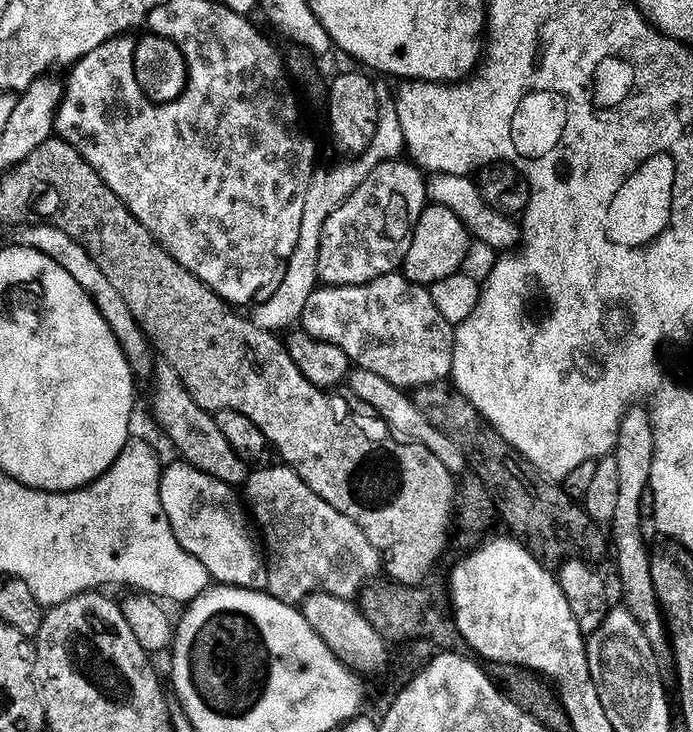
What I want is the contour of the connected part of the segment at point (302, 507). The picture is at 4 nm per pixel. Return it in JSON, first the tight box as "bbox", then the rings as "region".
{"bbox":[246,466,382,606],"region":[[[287,466],[279,467],[264,468],[261,472],[253,471],[246,485],[247,507],[253,517],[256,515],[256,520],[264,531],[264,544],[268,547],[268,554],[266,550],[268,595],[282,601],[283,604],[293,606],[302,605],[308,596],[316,592],[336,595],[346,600],[359,597],[365,584],[381,575],[382,557],[379,550],[369,542],[368,535],[354,521],[334,510],[334,506],[330,506],[322,498],[318,498],[318,494],[314,494],[314,490],[310,490],[306,482],[302,482],[302,478],[294,469]]]}

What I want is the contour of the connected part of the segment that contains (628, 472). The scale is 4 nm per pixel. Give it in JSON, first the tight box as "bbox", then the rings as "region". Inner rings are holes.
{"bbox":[611,406,669,650],"region":[[[633,406],[628,409],[620,424],[620,437],[616,439],[614,455],[618,470],[622,474],[622,494],[618,494],[618,514],[614,514],[611,529],[616,530],[616,546],[620,562],[620,580],[624,583],[626,607],[632,617],[646,630],[646,638],[658,650],[669,647],[669,632],[665,619],[657,604],[654,578],[652,577],[652,556],[644,545],[644,532],[640,529],[640,511],[646,504],[646,489],[652,483],[652,463],[656,457],[656,427],[652,425],[652,412],[649,409]]]}

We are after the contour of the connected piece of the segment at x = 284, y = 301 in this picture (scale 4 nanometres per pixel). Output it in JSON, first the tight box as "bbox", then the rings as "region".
{"bbox":[250,154,377,334],"region":[[[364,154],[359,158],[348,158],[345,164],[340,164],[337,168],[321,167],[317,171],[306,194],[302,234],[298,238],[298,246],[294,254],[288,259],[288,267],[284,269],[284,279],[275,285],[265,304],[257,303],[251,309],[253,310],[252,316],[250,315],[251,323],[260,325],[260,328],[267,332],[280,334],[293,327],[292,320],[299,321],[303,317],[306,302],[310,302],[310,294],[316,291],[320,280],[320,247],[326,222],[352,197],[354,190],[358,190],[358,186],[362,186],[362,182],[370,178],[370,174],[377,166],[377,161],[371,160],[370,157],[371,155]]]}

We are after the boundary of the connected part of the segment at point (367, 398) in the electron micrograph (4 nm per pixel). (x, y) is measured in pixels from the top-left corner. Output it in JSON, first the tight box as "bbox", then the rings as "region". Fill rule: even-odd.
{"bbox":[349,368,468,476],"region":[[[356,368],[349,373],[349,386],[353,394],[370,407],[367,409],[381,418],[392,431],[399,437],[426,446],[454,476],[461,475],[467,469],[468,463],[461,448],[436,427],[426,422],[426,418],[422,417],[421,412],[416,408],[415,401],[403,389],[394,387],[392,383],[380,378],[378,374],[366,371],[365,368]]]}

